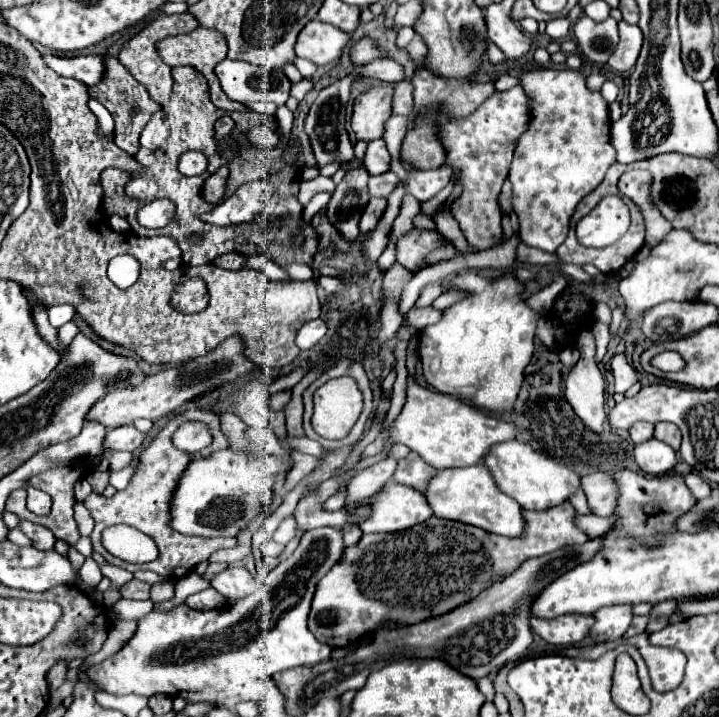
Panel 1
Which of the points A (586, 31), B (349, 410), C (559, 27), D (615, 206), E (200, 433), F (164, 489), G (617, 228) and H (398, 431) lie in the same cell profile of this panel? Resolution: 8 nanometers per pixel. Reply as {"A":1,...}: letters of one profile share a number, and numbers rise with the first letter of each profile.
{"A":1,"B":2,"C":3,"D":4,"E":5,"F":6,"G":4,"H":7}

